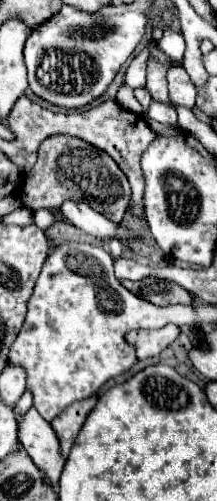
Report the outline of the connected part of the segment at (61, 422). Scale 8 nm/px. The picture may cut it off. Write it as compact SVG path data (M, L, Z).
M96 397L84 399L84 401L76 401L74 405L66 407L62 411L62 415L58 419L54 419L50 425L56 431L56 437L60 441L60 455L66 459L70 453L70 447L74 445L86 415L92 411L92 407L96 405Z

